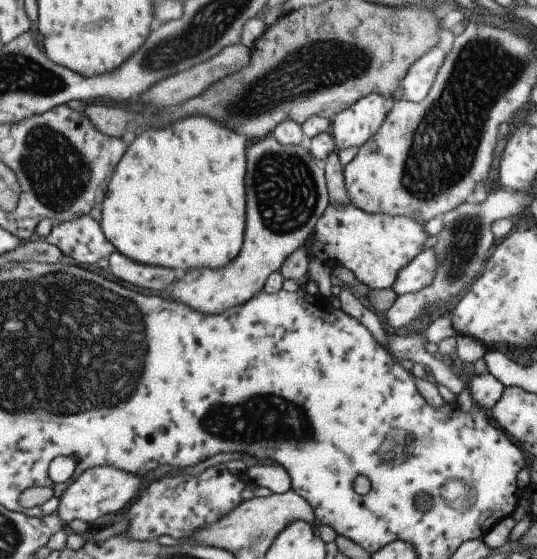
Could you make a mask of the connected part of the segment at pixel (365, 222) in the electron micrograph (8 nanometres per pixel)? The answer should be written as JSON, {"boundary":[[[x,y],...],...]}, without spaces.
{"boundary":[[[347,202],[347,206],[327,204],[304,246],[307,258],[321,260],[325,266],[343,266],[363,286],[383,290],[391,288],[397,272],[422,251],[421,246],[427,238],[423,225],[405,216],[367,214],[351,202]]]}

